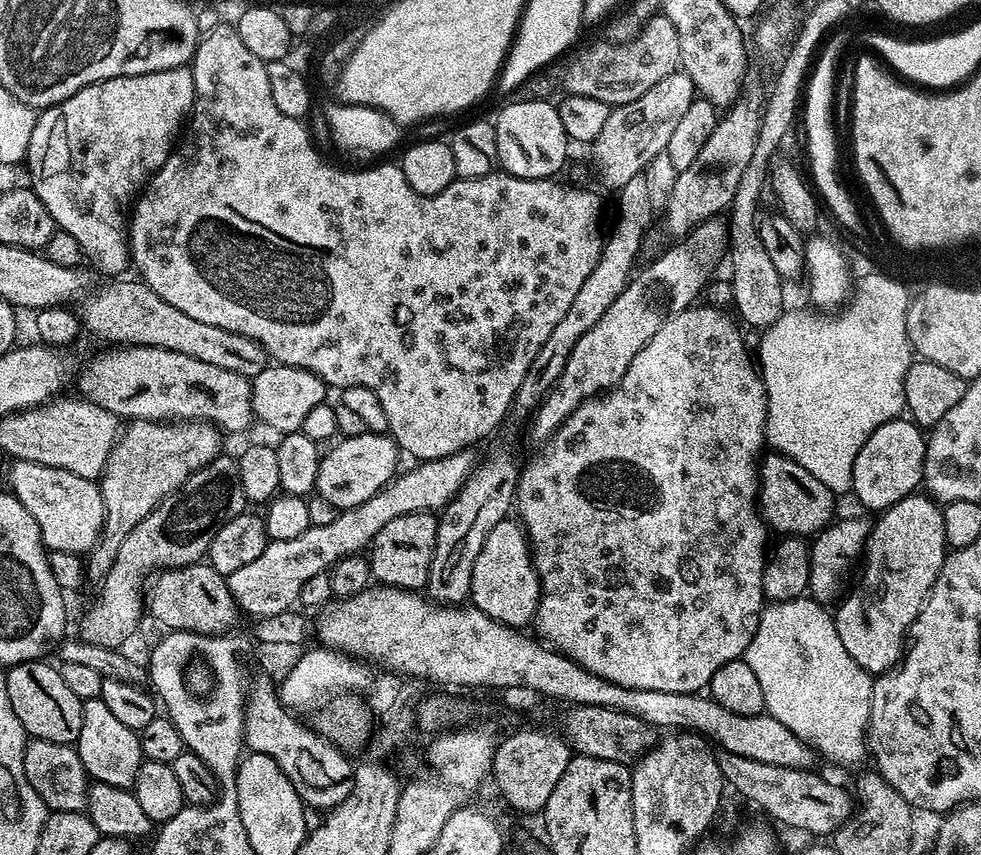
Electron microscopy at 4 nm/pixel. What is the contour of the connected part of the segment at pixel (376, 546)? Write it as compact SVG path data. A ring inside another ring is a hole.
M407 512L398 518L390 518L370 545L372 580L390 588L427 589L436 545L436 522L437 517L430 512Z

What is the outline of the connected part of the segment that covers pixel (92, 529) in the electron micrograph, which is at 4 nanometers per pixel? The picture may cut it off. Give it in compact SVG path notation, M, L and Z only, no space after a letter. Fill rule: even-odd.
M13 459L9 464L7 487L18 498L18 502L22 502L26 510L30 510L34 522L38 522L45 548L54 552L87 554L95 544L99 544L104 535L104 503L97 481L78 478L78 474L70 474L70 470L58 470L54 466L42 466L38 462Z

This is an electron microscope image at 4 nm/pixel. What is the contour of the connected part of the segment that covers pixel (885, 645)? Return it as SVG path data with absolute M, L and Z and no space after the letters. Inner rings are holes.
M913 494L902 498L902 502L883 509L877 516L880 517L872 524L866 555L862 560L864 577L856 589L853 587L839 601L840 609L835 609L834 612L838 638L842 638L842 646L850 650L850 658L854 658L854 662L858 662L862 670L873 674L889 672L900 663L906 651L906 641L909 639L912 624L932 593L934 582L944 565L944 557L950 552L946 542L946 526L942 526L944 509L927 494Z

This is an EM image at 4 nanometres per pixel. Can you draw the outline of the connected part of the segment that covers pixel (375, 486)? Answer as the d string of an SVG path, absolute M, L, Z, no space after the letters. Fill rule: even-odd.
M364 432L357 436L346 436L337 439L331 445L332 449L325 451L320 458L318 466L318 478L316 479L315 495L326 498L336 509L356 508L362 502L374 498L388 484L391 484L397 475L396 463L402 459L402 453L396 446L396 441L383 432Z

